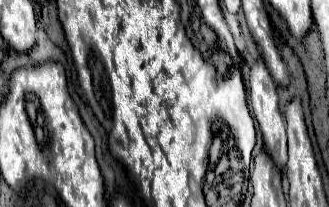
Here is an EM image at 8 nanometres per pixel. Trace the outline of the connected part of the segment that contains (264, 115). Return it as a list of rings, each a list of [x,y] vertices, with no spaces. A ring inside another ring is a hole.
[[[260,57],[252,65],[252,73],[248,79],[250,85],[250,105],[254,111],[254,117],[260,125],[264,147],[274,157],[276,167],[284,167],[288,161],[286,153],[286,123],[278,109],[278,95],[276,95],[276,83],[264,65],[264,59]]]

